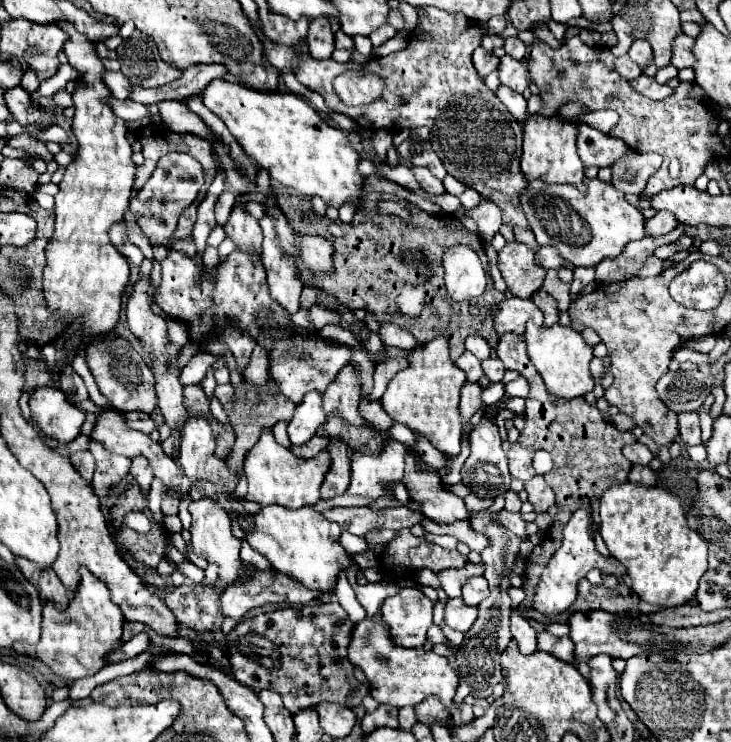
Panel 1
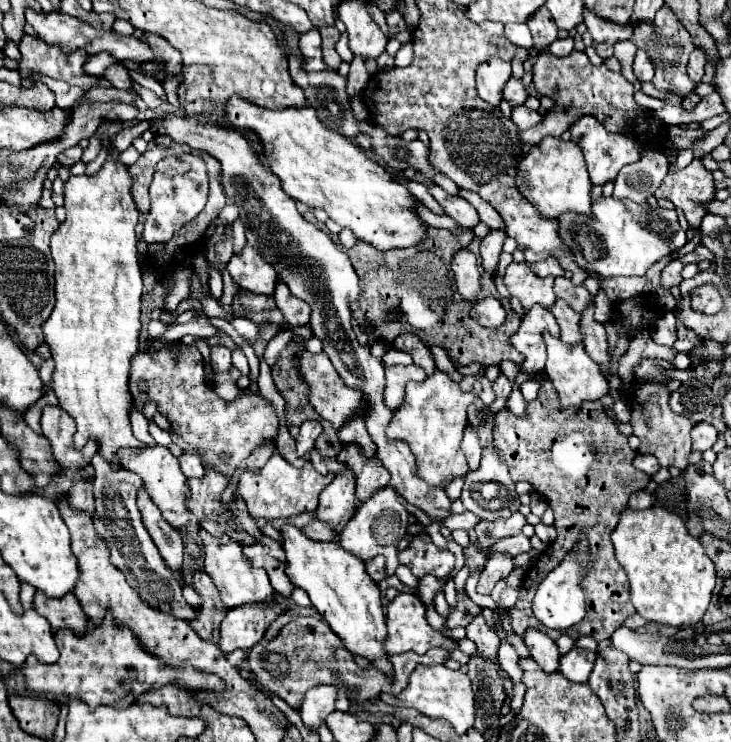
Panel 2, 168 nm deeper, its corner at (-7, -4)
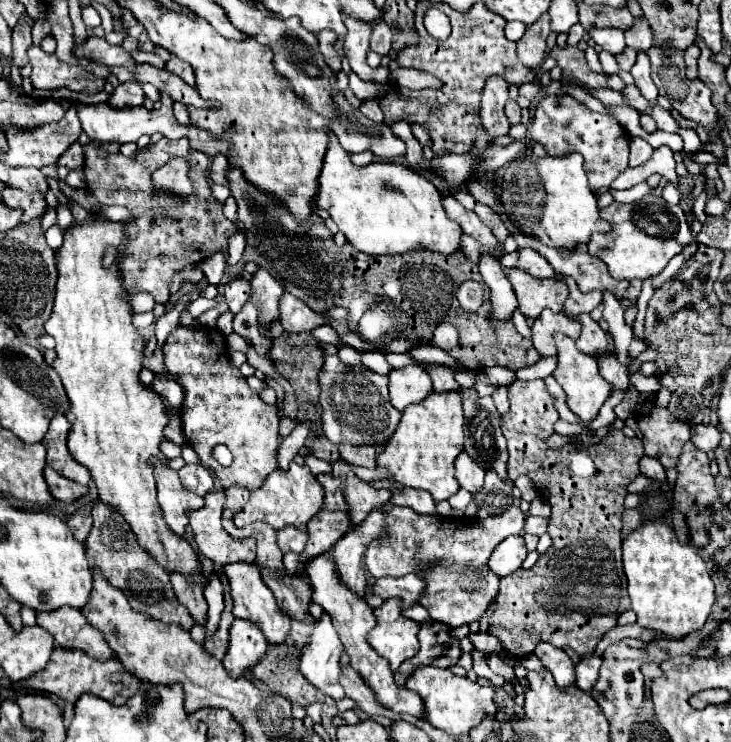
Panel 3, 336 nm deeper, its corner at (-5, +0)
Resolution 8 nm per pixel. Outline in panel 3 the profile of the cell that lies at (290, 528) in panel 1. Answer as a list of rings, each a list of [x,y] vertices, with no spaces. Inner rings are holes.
[[[322,553],[318,557],[314,557],[314,561],[306,563],[306,575],[310,579],[310,587],[312,587],[312,601],[322,605],[322,609],[332,617],[332,625],[340,637],[340,641],[344,643],[344,649],[350,657],[350,665],[362,675],[362,679],[374,689],[376,697],[380,703],[384,703],[384,707],[396,711],[396,713],[410,713],[420,717],[424,711],[424,705],[420,701],[418,693],[412,693],[406,687],[398,687],[394,683],[394,673],[388,665],[388,661],[384,661],[384,657],[380,657],[366,641],[368,631],[374,629],[376,625],[376,615],[374,609],[366,603],[364,597],[358,597],[352,589],[348,589],[348,585],[344,581],[340,581],[338,577],[338,567],[332,559],[330,553]]]

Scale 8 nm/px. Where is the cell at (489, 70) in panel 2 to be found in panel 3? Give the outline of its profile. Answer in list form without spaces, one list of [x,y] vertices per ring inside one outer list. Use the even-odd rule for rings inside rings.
[[[488,77],[482,91],[482,109],[480,119],[482,127],[488,131],[488,139],[496,139],[498,135],[506,135],[510,123],[504,115],[504,103],[508,99],[508,83],[500,77]]]

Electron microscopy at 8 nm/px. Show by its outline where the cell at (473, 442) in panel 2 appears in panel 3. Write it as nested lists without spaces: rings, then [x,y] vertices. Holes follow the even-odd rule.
[[[462,451],[456,457],[456,479],[466,491],[480,491],[484,481],[484,469],[466,451]]]

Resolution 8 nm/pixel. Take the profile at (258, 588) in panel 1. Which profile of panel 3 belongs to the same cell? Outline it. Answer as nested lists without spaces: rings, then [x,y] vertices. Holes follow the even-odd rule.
[[[234,619],[230,627],[230,641],[228,651],[224,655],[224,667],[230,673],[244,673],[246,669],[254,667],[266,651],[266,637],[264,633],[254,627],[250,621]]]

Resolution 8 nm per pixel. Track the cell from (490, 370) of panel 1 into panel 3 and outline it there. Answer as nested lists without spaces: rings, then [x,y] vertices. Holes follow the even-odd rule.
[[[498,387],[494,393],[492,393],[492,399],[496,403],[496,409],[500,415],[504,415],[508,411],[508,389],[506,387]]]

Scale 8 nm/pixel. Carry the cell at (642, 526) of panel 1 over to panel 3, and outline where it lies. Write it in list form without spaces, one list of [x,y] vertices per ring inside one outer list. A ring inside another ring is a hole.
[[[646,521],[622,539],[624,573],[628,579],[628,597],[644,629],[656,629],[670,637],[684,637],[700,629],[714,603],[714,583],[706,571],[704,559],[692,545],[678,541],[676,531],[664,521]]]

